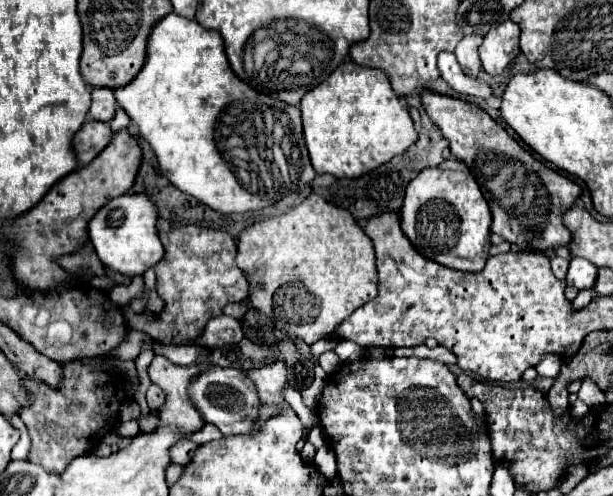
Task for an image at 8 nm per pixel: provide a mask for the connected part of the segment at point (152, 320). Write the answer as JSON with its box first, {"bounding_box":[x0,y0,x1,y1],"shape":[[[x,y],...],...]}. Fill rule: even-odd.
{"bounding_box":[145,226,249,344],"shape":[[[183,226],[183,228],[175,228],[167,234],[169,238],[165,238],[165,256],[163,260],[155,266],[155,274],[157,274],[157,294],[163,298],[163,310],[159,314],[151,314],[145,316],[145,332],[161,342],[161,344],[189,344],[191,340],[199,338],[201,328],[205,328],[205,324],[209,322],[209,318],[219,316],[221,308],[229,302],[241,302],[247,294],[249,294],[249,286],[245,280],[245,274],[241,272],[241,268],[235,264],[235,254],[237,254],[237,246],[235,240],[227,234],[227,232],[219,232],[219,230],[211,230],[211,228],[199,228],[199,226]]]}

